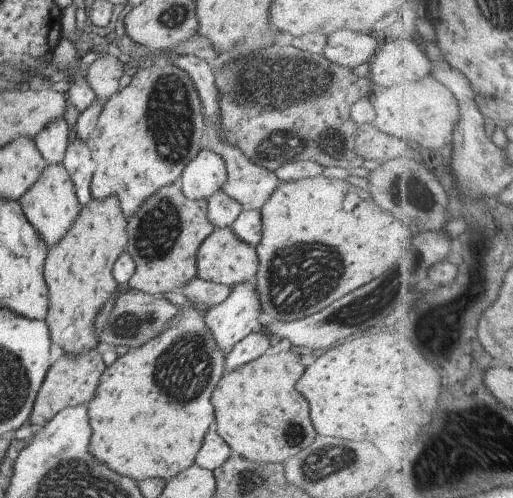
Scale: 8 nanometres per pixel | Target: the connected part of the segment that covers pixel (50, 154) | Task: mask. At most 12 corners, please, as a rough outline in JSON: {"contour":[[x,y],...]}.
{"contour":[[59,118],[34,135],[47,164],[61,163],[69,128]]}

